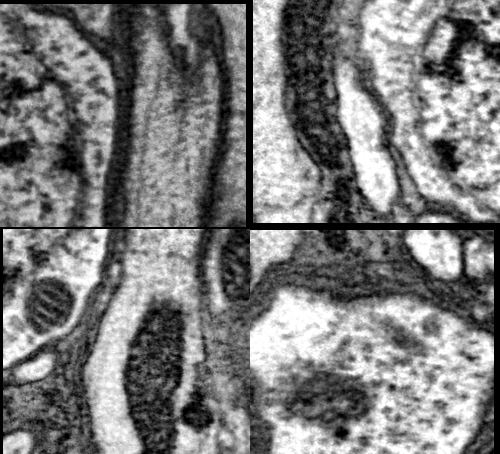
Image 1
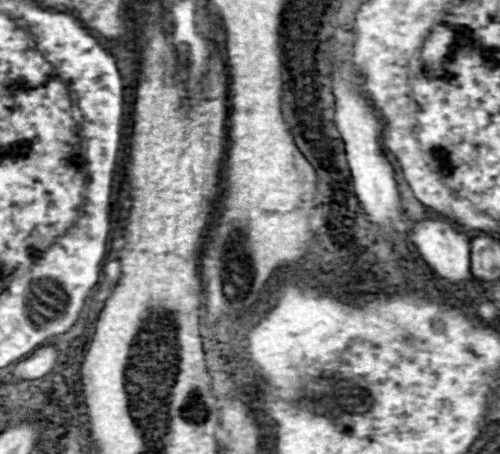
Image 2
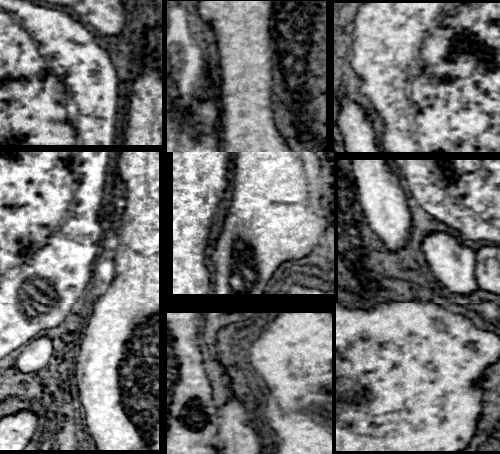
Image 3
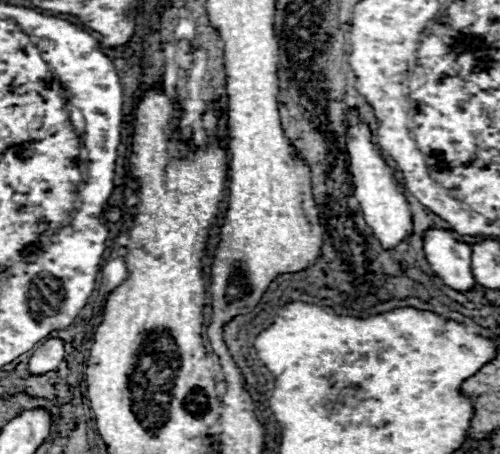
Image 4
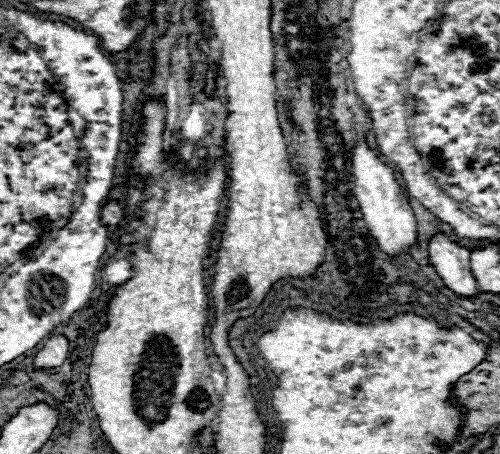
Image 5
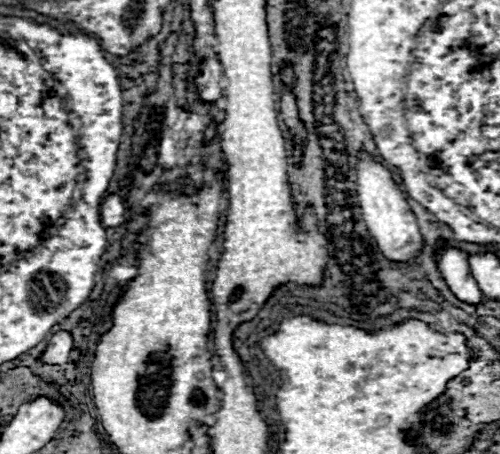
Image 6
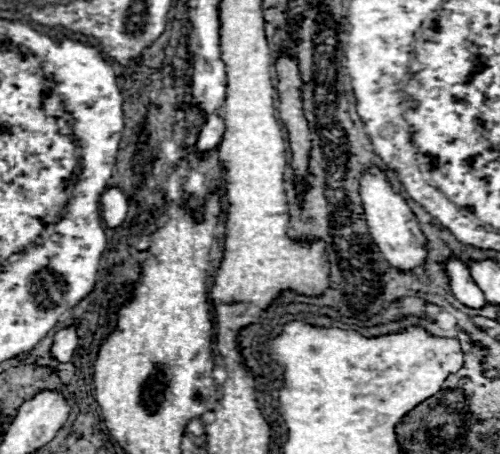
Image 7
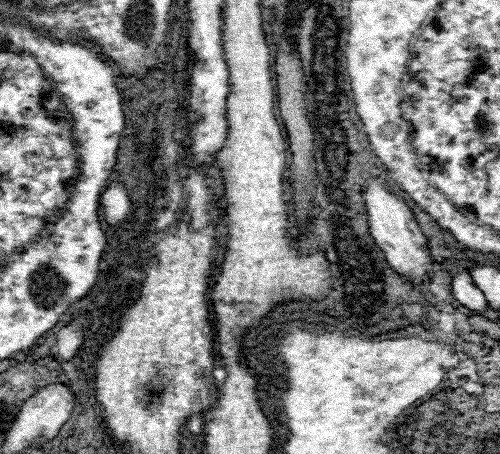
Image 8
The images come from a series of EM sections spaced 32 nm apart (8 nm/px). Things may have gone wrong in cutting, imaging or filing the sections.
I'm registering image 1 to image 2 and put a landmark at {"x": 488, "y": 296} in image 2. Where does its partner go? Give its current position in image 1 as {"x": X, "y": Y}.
{"x": 481, "y": 299}

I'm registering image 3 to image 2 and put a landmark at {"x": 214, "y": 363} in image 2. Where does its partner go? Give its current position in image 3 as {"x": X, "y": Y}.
{"x": 212, "y": 373}

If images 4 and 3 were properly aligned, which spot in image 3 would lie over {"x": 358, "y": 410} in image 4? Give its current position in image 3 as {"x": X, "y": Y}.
{"x": 360, "y": 407}

